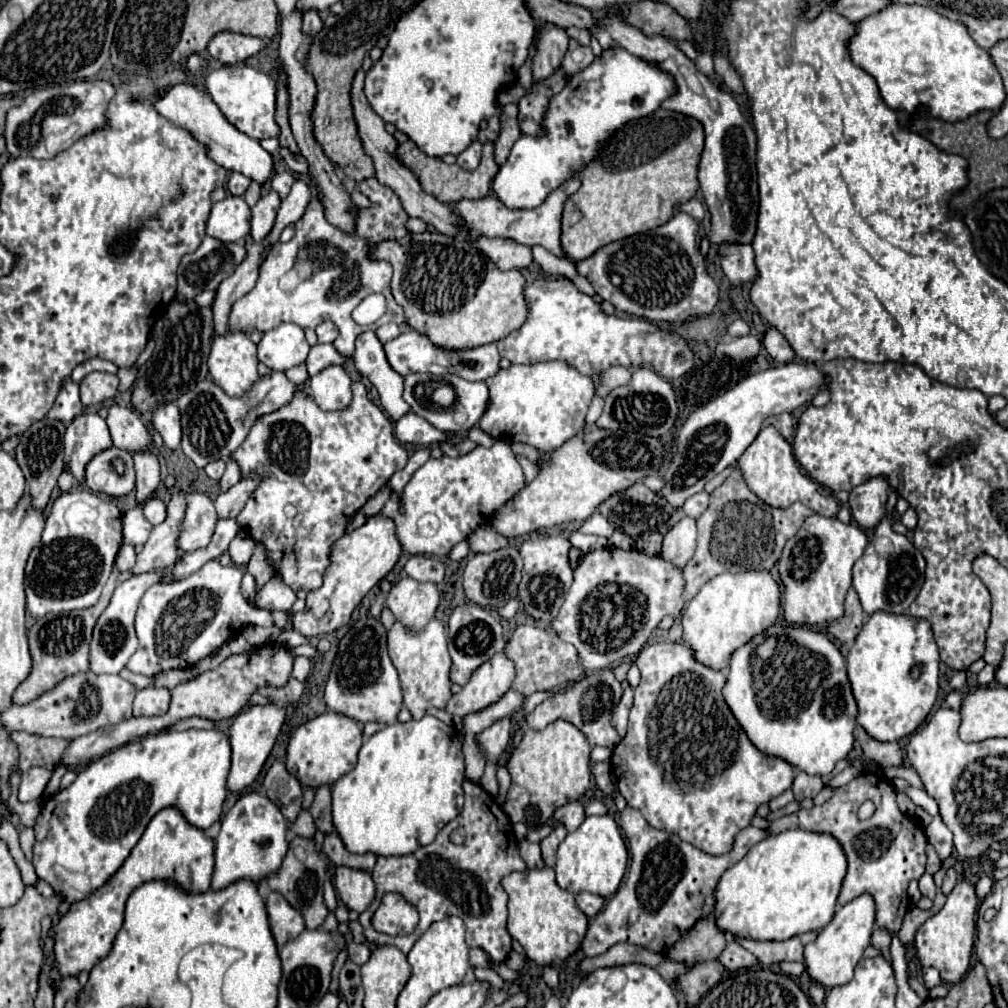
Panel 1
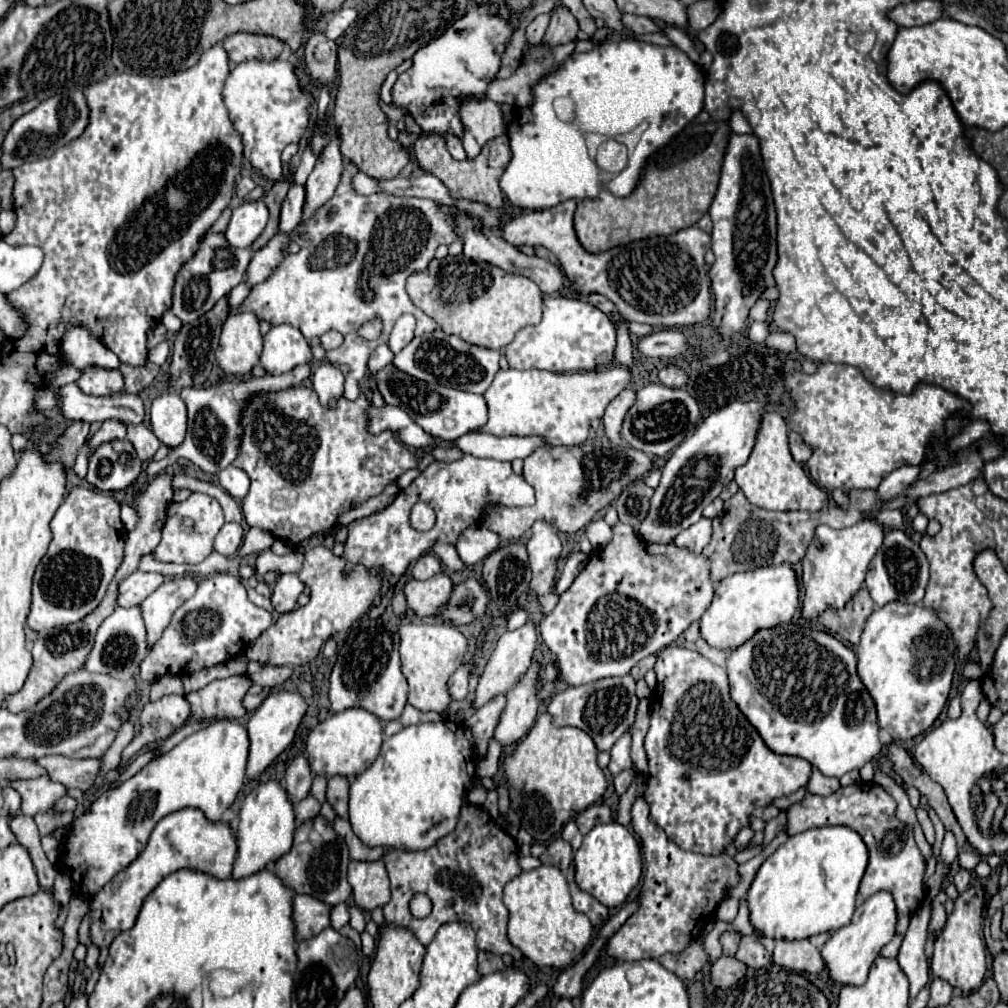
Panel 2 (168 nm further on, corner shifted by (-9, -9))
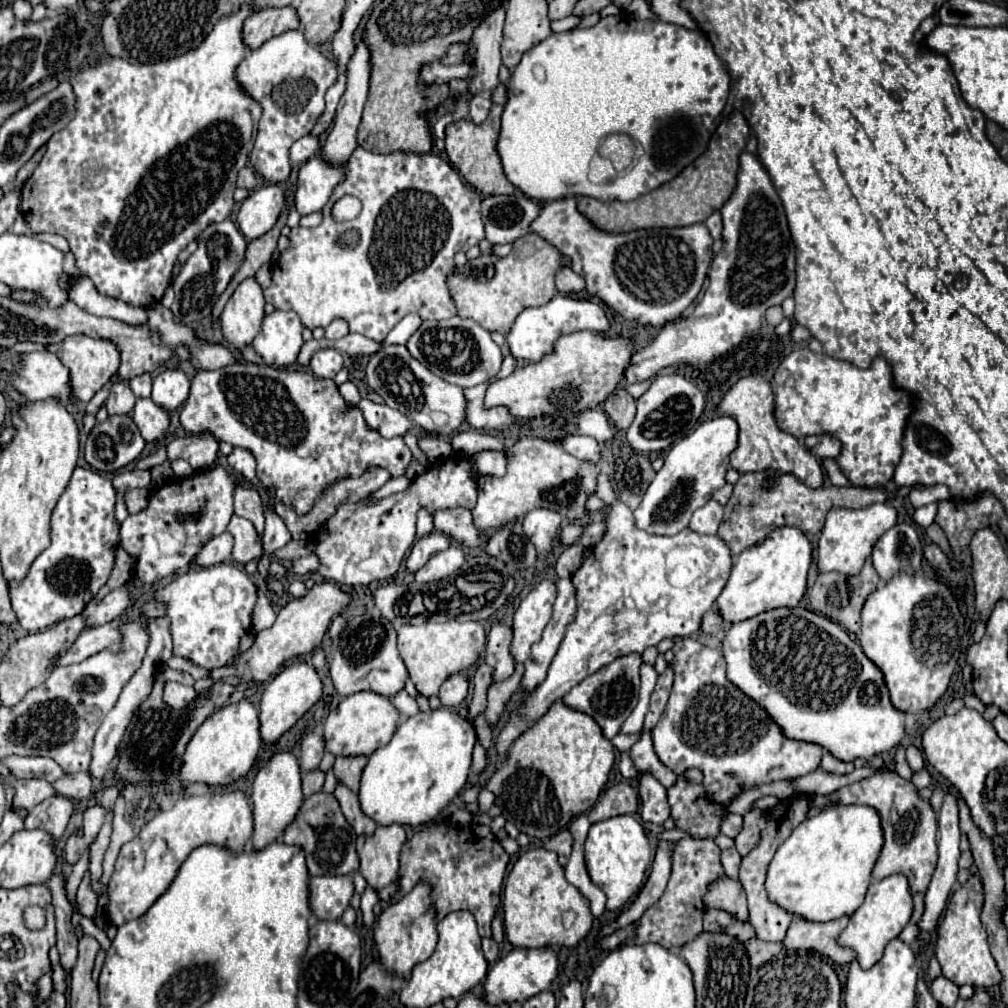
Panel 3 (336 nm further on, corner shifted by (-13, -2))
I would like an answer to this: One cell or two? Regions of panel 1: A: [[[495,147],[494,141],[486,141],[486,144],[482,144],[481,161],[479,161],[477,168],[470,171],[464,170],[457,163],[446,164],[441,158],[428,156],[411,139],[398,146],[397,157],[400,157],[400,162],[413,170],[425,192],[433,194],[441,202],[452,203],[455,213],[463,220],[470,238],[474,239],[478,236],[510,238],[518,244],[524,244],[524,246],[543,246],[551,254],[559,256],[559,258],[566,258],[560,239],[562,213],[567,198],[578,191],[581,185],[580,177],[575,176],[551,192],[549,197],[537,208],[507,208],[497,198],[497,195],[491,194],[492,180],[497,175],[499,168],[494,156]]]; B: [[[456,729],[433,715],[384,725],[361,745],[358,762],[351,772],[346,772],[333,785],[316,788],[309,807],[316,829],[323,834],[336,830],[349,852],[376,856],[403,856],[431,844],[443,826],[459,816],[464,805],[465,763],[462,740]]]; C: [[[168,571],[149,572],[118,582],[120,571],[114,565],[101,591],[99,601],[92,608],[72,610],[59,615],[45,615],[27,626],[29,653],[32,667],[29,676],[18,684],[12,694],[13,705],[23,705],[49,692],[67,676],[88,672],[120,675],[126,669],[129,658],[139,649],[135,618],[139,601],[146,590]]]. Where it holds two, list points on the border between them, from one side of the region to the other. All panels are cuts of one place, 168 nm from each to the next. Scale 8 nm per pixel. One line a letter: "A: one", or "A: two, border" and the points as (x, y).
A: two, border (490, 194), (475, 199), (464, 198), (452, 203)
B: two, border (332, 785), (331, 819), (335, 829)
C: two, border (119, 582), (112, 591), (107, 605), (93, 625), (88, 644), (88, 664), (90, 668)

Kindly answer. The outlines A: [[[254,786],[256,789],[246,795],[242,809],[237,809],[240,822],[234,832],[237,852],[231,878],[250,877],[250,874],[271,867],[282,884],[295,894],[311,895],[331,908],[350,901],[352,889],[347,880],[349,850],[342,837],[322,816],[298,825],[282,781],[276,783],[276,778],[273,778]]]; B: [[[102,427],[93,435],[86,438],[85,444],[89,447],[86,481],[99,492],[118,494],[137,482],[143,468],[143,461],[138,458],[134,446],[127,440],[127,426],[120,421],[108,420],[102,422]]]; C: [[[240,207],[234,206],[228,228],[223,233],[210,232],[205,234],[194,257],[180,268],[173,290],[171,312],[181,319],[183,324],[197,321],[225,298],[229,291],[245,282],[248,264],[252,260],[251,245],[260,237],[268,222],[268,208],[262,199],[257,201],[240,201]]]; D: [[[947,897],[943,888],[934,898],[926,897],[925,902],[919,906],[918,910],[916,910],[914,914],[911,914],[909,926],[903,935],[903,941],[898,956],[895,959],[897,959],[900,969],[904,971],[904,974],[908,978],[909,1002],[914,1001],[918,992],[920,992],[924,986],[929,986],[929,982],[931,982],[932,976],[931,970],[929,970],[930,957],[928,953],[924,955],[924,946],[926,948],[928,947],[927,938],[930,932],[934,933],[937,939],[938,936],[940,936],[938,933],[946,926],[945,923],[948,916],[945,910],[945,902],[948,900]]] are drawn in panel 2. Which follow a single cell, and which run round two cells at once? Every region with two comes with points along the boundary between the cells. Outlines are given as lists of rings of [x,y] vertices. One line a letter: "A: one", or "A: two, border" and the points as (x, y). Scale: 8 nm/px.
A: two, border (298, 825), (290, 847), (271, 867)
B: two, border (126, 440), (115, 438), (104, 442), (89, 454)
C: two, border (223, 233), (224, 238), (230, 244), (236, 247), (250, 248)
D: two, border (931, 899), (930, 916), (927, 925), (929, 932)

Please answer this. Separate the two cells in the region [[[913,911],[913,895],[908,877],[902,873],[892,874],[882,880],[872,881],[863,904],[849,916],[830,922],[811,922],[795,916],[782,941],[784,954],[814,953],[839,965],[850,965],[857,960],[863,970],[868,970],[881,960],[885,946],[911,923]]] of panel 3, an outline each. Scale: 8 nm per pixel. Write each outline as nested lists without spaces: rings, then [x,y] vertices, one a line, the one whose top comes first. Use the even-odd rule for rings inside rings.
[[[892,874],[882,880],[874,880],[868,887],[863,904],[851,914],[846,928],[838,937],[838,944],[854,950],[861,968],[868,970],[881,960],[885,946],[911,923],[913,911],[913,895],[906,875]]]
[[[851,915],[830,920],[811,922],[795,916],[782,941],[784,954],[814,953],[839,965],[850,965],[857,960],[854,950],[838,944],[838,937],[848,924]]]

